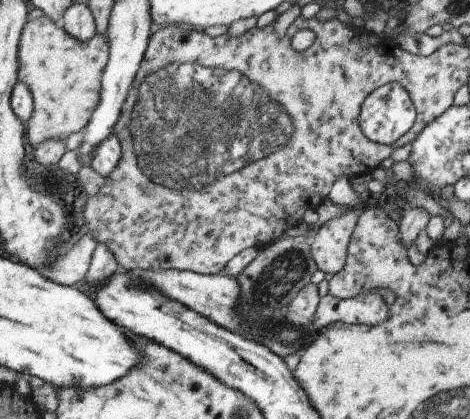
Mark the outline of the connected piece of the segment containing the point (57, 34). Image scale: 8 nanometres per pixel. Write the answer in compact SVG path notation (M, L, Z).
M51 17L31 19L23 31L21 47L19 47L19 63L21 63L21 81L27 83L35 97L35 113L27 123L27 143L31 149L47 143L49 139L67 139L75 131L87 127L95 117L95 111L103 99L103 79L111 61L111 39L109 35L95 35L91 41L81 41L71 35L65 27L59 27Z

